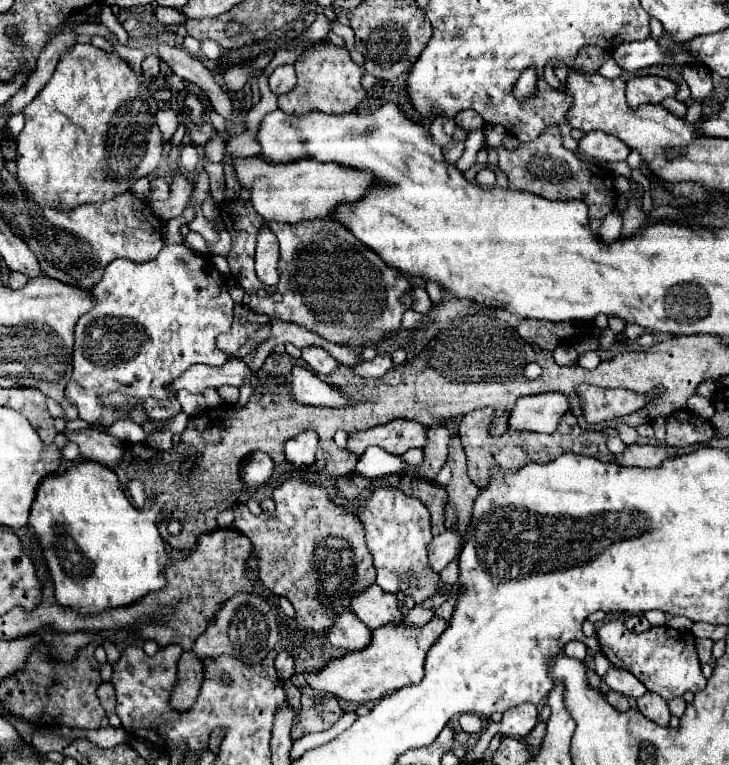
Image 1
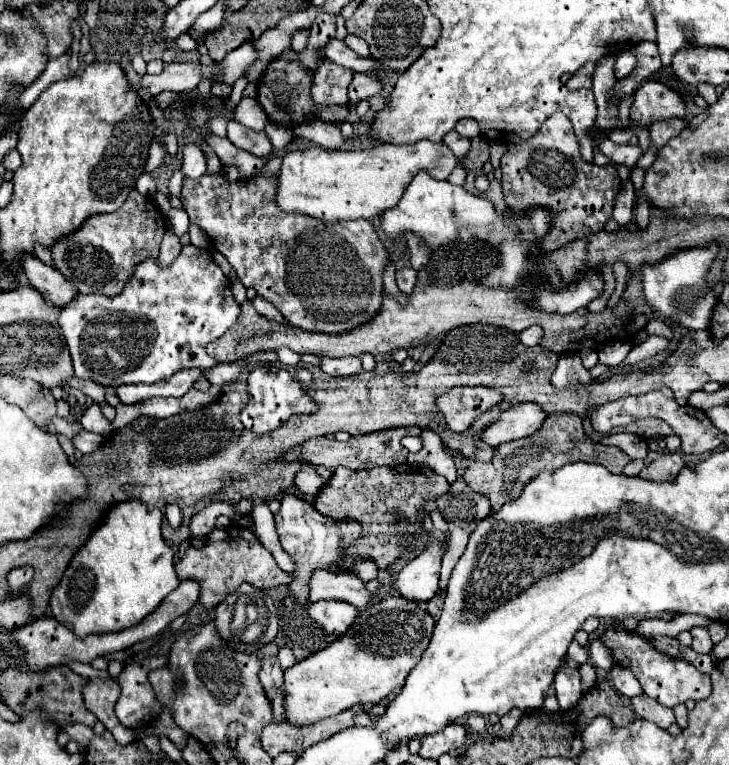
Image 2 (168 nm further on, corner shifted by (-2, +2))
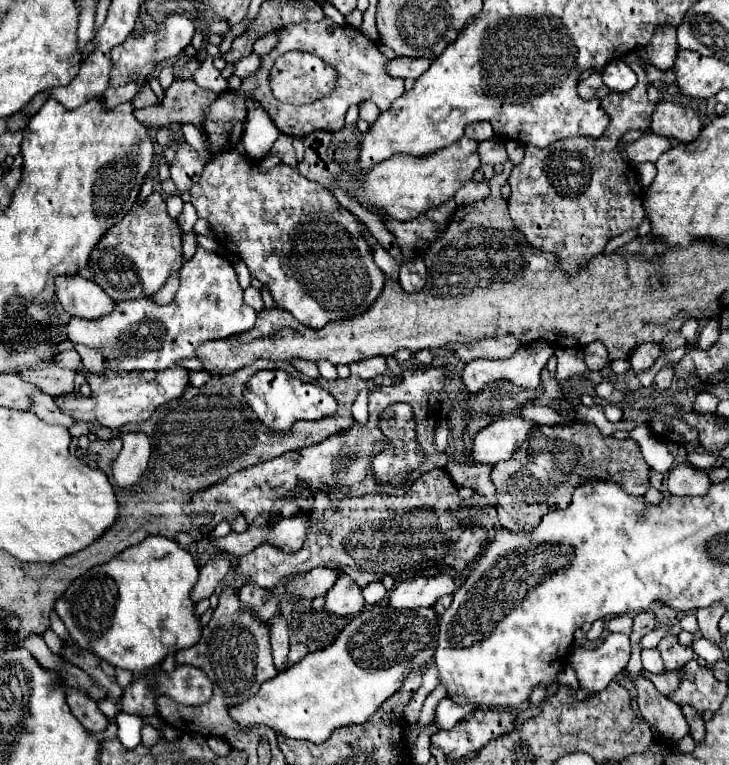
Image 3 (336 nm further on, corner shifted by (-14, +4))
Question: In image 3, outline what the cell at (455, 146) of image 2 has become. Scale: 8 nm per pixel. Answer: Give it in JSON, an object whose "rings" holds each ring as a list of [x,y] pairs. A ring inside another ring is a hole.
{"rings":[[[488,139],[488,141],[480,141],[478,143],[478,155],[482,163],[504,163],[508,159],[504,143],[498,139]]]}

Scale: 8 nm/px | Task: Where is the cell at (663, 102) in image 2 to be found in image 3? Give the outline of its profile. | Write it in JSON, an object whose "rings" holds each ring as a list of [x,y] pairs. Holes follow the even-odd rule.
{"rings":[[[676,101],[656,103],[656,109],[652,113],[652,123],[650,123],[652,133],[688,143],[698,137],[700,129],[702,129],[700,119],[690,105],[682,105]]]}

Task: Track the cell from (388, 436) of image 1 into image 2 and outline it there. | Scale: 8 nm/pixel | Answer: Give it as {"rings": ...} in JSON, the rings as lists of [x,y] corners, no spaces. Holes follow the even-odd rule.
{"rings":[[[400,427],[400,429],[386,429],[386,431],[374,431],[368,435],[360,435],[360,437],[350,437],[350,441],[342,443],[336,441],[334,437],[316,437],[316,439],[308,439],[306,443],[302,443],[300,447],[292,447],[286,455],[284,455],[284,463],[294,463],[294,461],[306,461],[314,467],[326,467],[330,471],[338,469],[338,467],[346,467],[350,471],[362,471],[366,469],[366,465],[400,465],[404,463],[408,449],[400,443],[402,437],[406,435],[420,435],[422,429],[420,427]]]}

